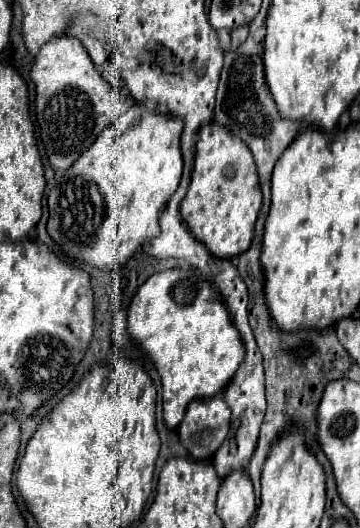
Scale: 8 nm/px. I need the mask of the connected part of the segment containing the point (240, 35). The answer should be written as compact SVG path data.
M247 25L233 29L233 31L231 31L231 49L237 49L241 43L245 43L247 35L249 35L249 27L247 27Z

